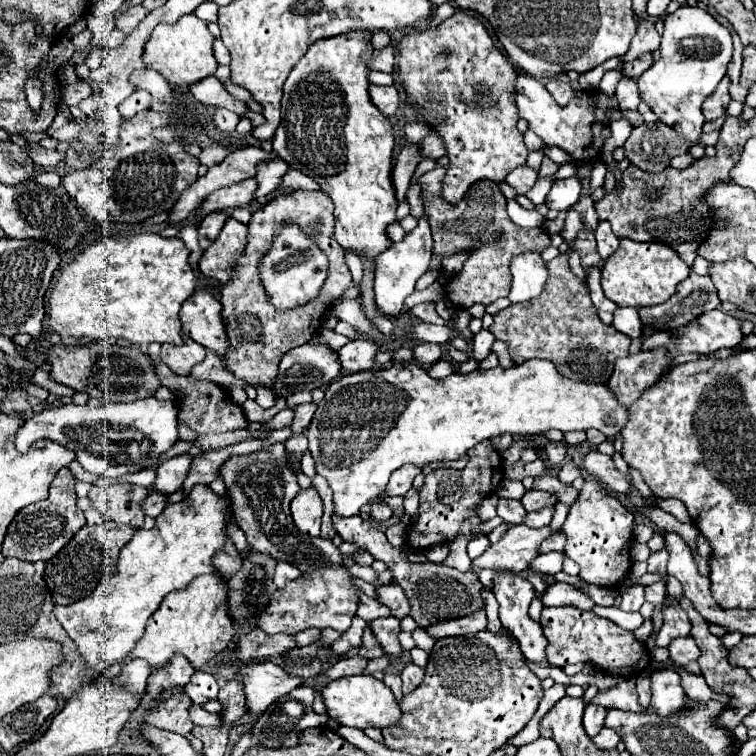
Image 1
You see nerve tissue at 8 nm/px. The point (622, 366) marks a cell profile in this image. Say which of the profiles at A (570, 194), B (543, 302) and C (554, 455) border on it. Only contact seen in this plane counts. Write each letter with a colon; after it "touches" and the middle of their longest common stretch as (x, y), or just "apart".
A: apart
B: touches (613, 366)
C: apart

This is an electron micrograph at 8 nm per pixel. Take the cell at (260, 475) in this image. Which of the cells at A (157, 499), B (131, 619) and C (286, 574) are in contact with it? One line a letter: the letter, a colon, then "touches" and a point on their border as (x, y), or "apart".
A: apart
B: touches (232, 508)
C: touches (293, 566)

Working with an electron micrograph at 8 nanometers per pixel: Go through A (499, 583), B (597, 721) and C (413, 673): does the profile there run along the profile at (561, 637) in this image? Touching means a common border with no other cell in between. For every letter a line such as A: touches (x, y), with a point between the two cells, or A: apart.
A: touches (547, 643)
B: apart
C: apart

